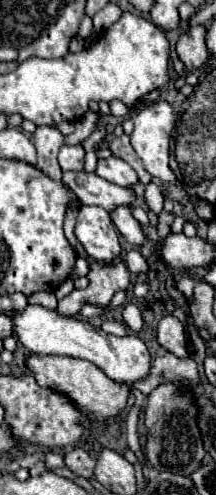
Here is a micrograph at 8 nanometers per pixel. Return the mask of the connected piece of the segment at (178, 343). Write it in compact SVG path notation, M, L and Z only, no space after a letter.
M163 316L157 326L157 340L171 354L185 358L187 356L187 336L183 324L175 316Z

